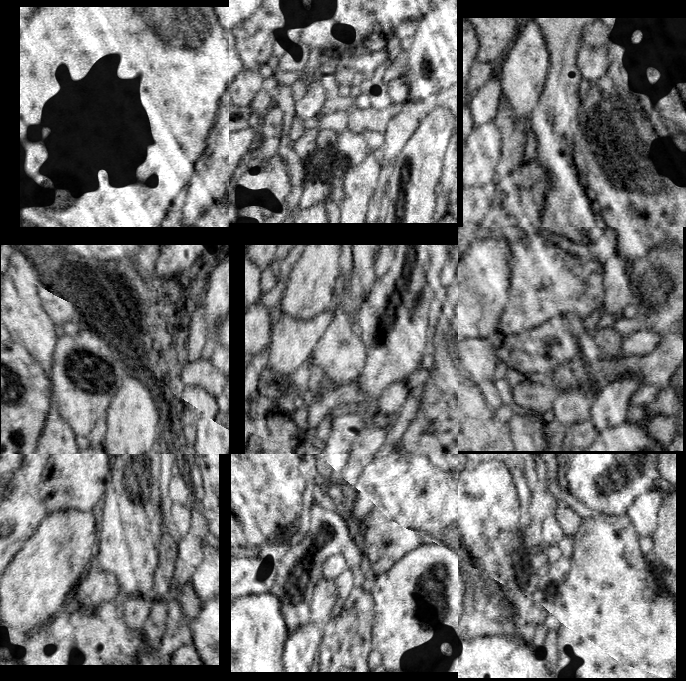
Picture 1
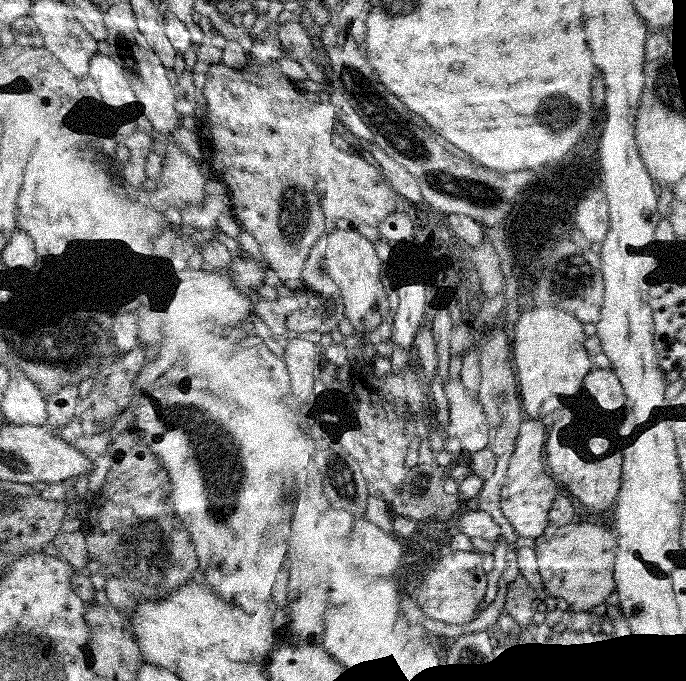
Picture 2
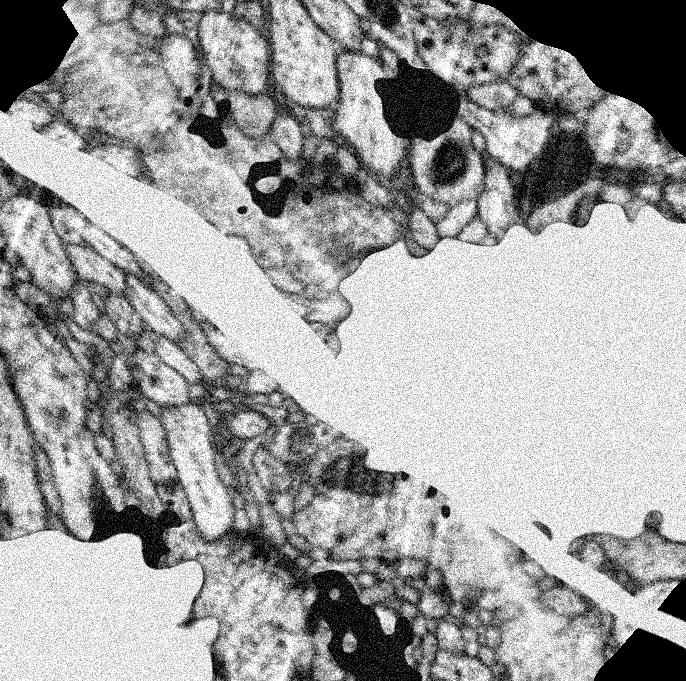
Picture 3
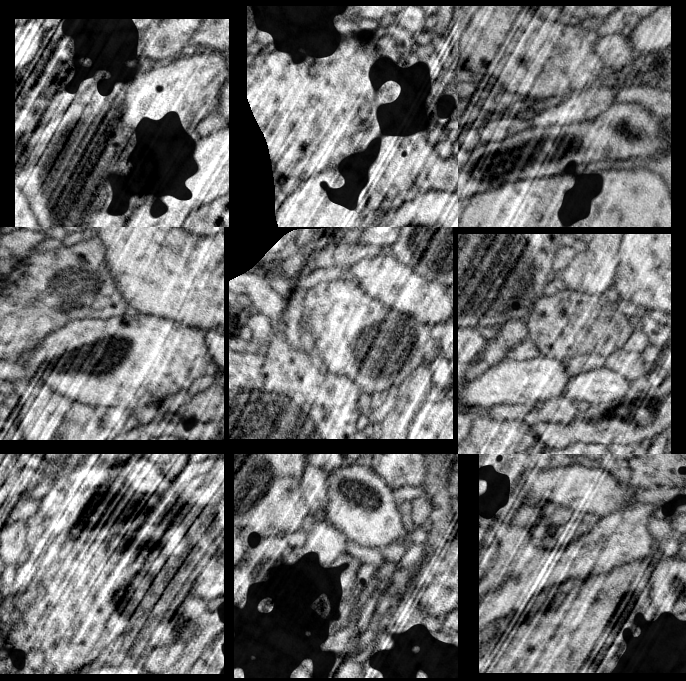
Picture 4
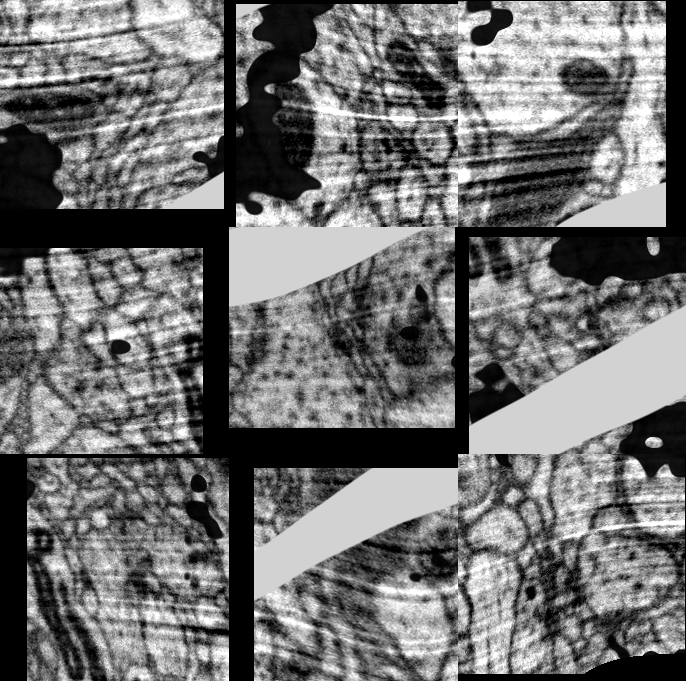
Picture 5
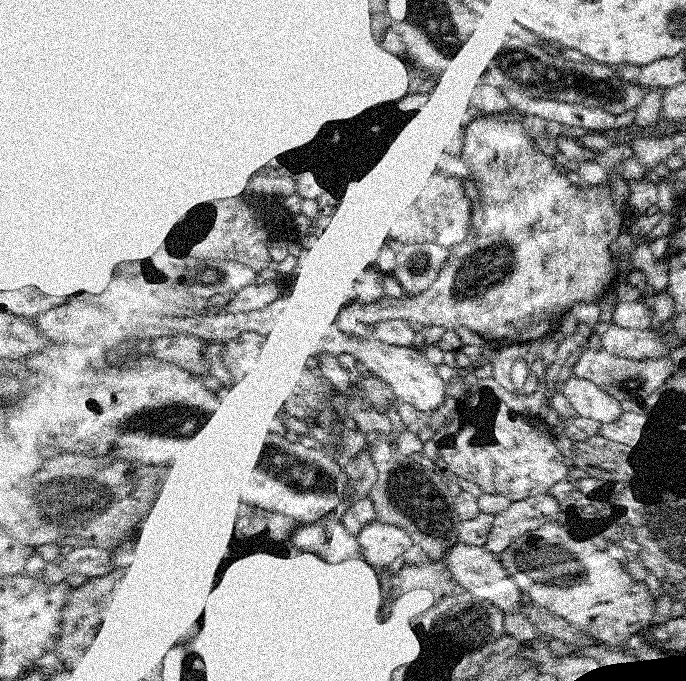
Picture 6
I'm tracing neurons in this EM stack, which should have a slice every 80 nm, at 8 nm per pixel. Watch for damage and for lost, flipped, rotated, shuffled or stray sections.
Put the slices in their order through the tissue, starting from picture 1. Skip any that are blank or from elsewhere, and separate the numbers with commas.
1, 5, 4, 2, 6, 3

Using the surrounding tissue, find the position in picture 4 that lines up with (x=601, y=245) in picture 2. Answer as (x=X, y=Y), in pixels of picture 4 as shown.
(x=133, y=215)

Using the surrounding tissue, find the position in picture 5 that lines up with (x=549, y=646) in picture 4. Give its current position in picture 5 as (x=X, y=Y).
(x=112, y=570)

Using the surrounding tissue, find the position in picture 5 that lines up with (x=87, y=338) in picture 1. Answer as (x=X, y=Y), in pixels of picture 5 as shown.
(x=580, y=196)

